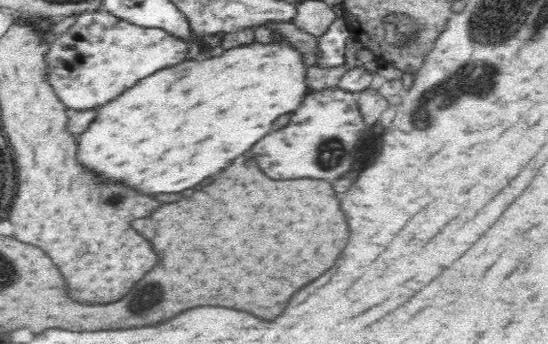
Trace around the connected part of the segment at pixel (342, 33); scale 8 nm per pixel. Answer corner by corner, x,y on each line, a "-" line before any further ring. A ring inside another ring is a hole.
344,16
336,17
330,23
328,30
317,37
320,48
318,63
326,66
336,66
345,62
345,46
351,39
350,30
344,21

